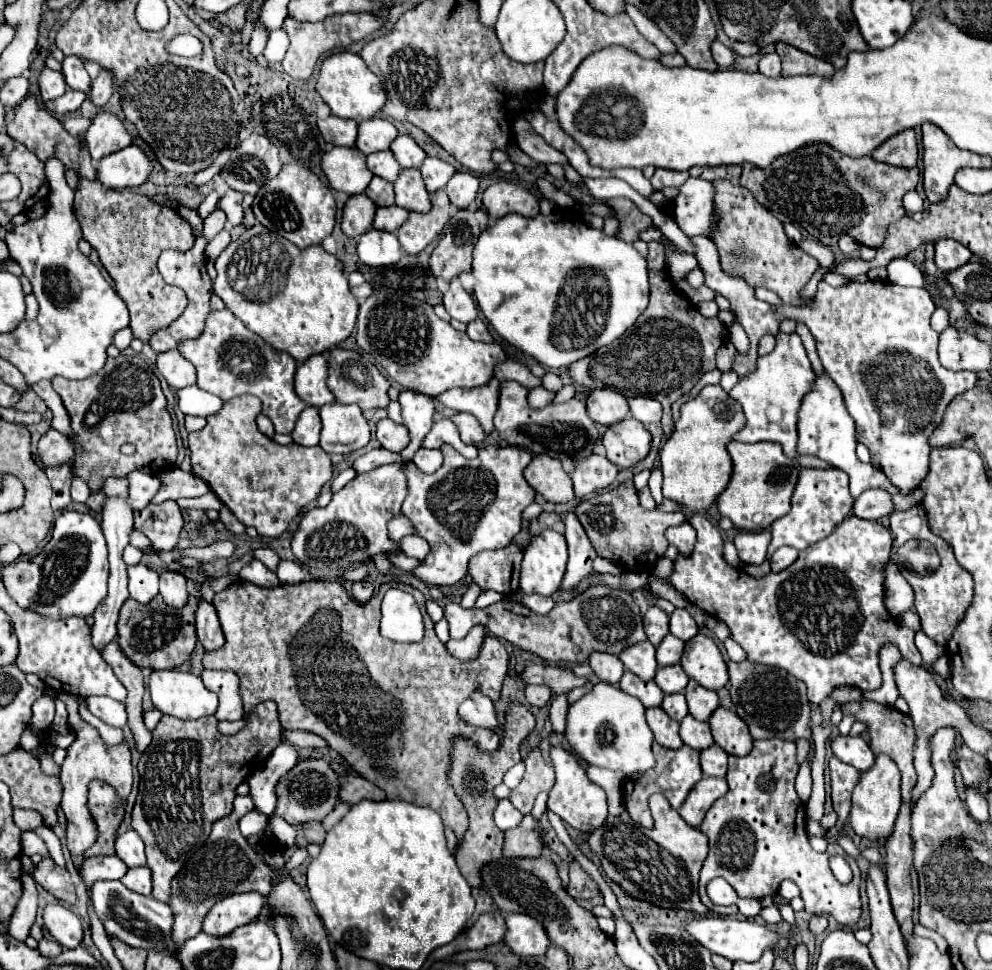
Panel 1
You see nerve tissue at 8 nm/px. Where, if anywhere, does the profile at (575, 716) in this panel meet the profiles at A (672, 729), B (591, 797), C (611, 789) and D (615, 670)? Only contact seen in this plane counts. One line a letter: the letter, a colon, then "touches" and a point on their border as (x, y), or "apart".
A: touches (648, 725)
B: touches (576, 755)
C: touches (607, 768)
D: touches (608, 683)

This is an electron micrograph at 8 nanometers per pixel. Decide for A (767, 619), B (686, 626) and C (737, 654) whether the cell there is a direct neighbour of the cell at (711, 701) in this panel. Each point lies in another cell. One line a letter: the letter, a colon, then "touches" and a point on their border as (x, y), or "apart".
A: apart
B: apart
C: apart

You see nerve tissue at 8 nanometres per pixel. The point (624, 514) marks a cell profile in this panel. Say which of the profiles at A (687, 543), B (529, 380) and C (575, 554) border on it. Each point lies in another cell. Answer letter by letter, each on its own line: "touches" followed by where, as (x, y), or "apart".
A: touches (668, 527)
B: apart
C: touches (585, 532)

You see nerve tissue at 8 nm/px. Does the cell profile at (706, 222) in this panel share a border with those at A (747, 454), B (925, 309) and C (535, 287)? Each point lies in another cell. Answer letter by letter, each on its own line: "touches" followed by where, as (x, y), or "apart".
A: apart
B: touches (700, 235)
C: apart

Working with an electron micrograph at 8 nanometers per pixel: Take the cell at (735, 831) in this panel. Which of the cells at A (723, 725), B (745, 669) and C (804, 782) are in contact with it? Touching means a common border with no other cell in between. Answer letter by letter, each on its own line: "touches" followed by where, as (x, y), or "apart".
A: touches (745, 754)
B: touches (776, 737)
C: touches (795, 788)

